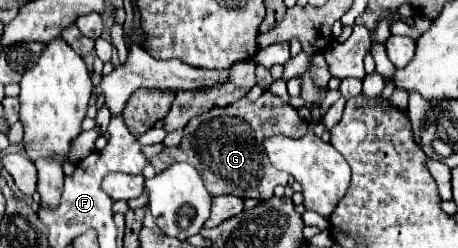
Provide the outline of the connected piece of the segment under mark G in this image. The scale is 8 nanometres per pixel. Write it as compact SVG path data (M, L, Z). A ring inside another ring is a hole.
M269 90L261 94L257 102L249 102L247 98L237 100L225 108L213 108L201 116L195 116L185 126L185 136L179 146L163 148L157 156L149 162L153 164L155 172L163 172L167 166L175 162L189 162L201 174L205 188L211 196L239 196L239 198L255 198L255 200L269 200L273 196L275 186L291 186L295 178L287 172L279 172L271 166L265 154L263 140L271 134L307 134L307 122L297 116L297 110L285 104L279 96L271 94ZM275 118L277 126L267 132L263 130L263 120Z

